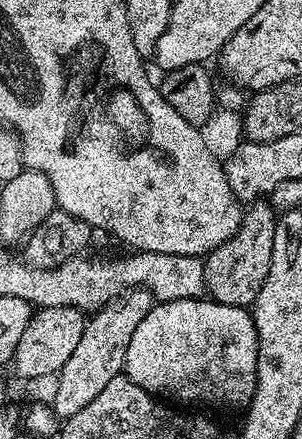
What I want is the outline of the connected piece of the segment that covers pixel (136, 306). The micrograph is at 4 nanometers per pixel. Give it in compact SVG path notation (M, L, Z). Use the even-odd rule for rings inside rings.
M134 289L125 292L117 299L112 299L107 306L92 312L86 318L83 337L79 337L79 345L75 353L67 357L67 365L56 376L57 388L53 391L51 406L58 420L69 419L83 405L89 405L99 393L103 393L103 385L117 375L122 374L127 357L127 345L131 345L131 337L139 326L139 321L147 317L147 313L155 306L155 300L150 291Z

